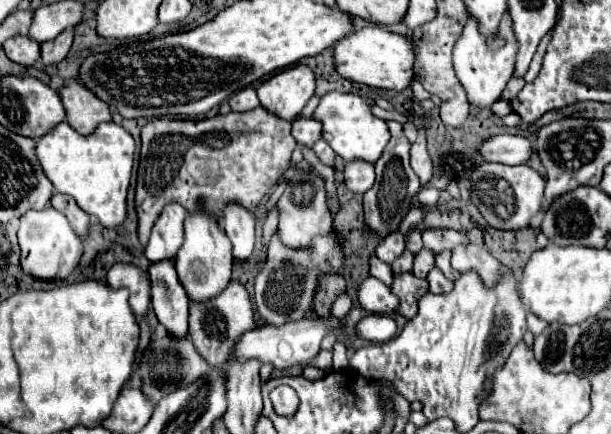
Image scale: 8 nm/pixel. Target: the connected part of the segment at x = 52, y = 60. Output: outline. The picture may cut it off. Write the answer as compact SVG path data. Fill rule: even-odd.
M64 29L54 41L42 43L42 49L40 49L42 63L44 65L60 63L68 55L68 51L72 47L72 39L74 39L74 29Z

